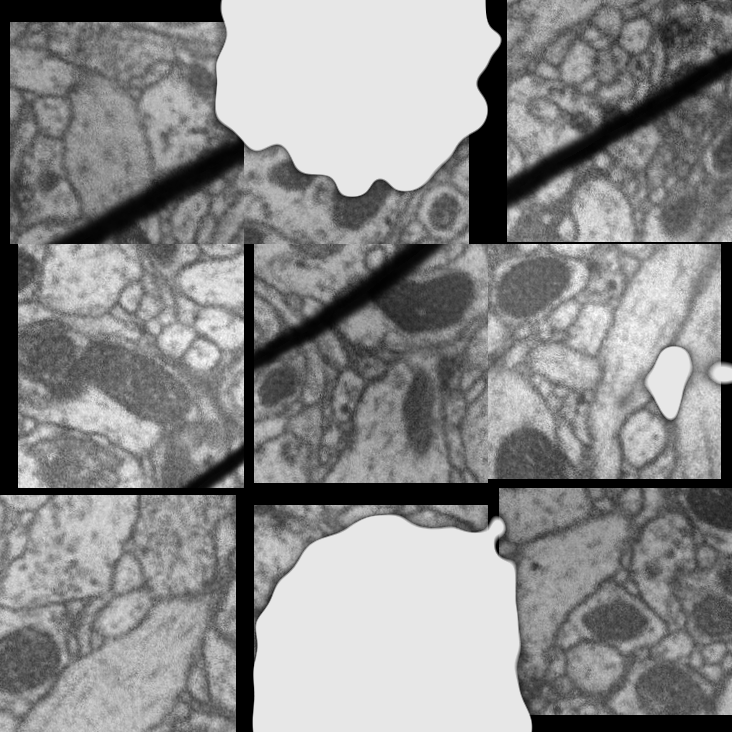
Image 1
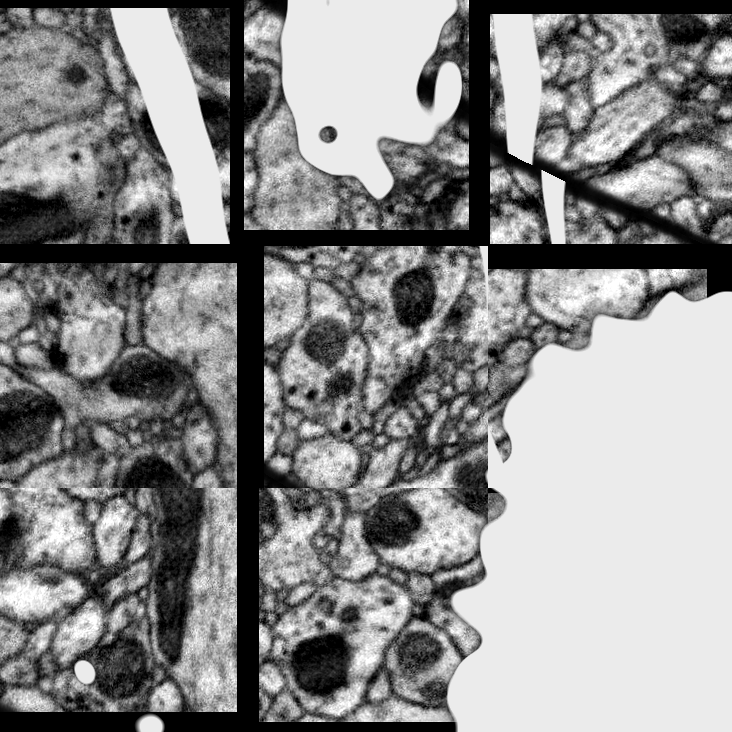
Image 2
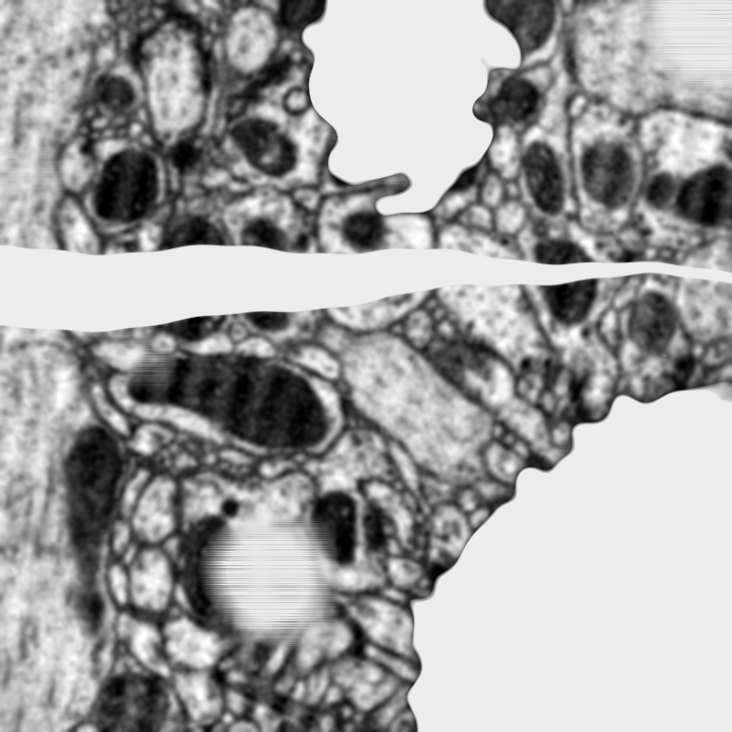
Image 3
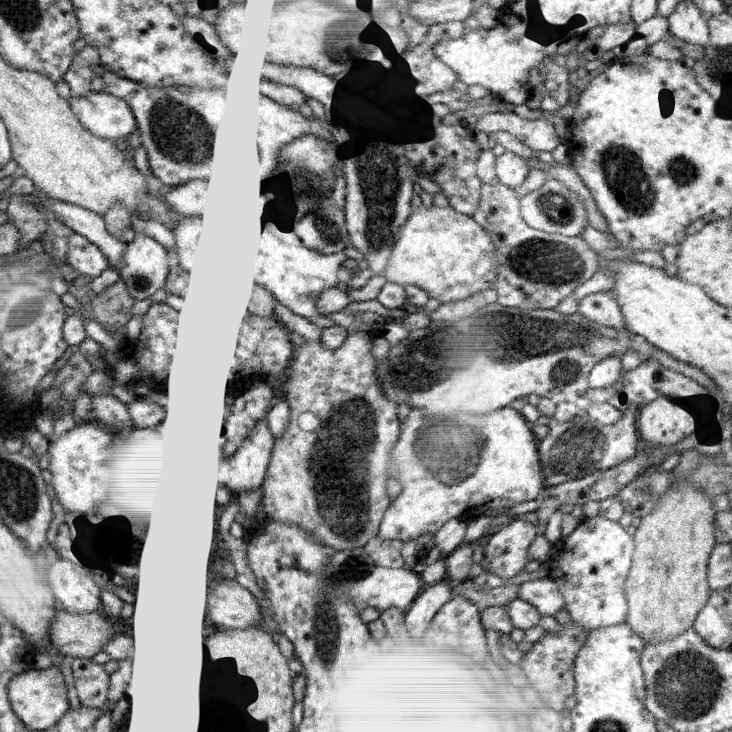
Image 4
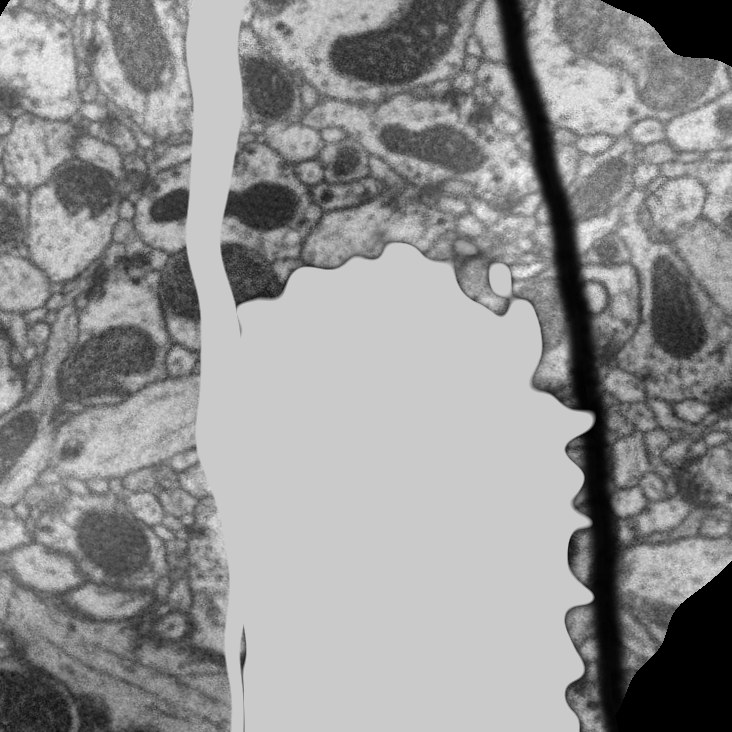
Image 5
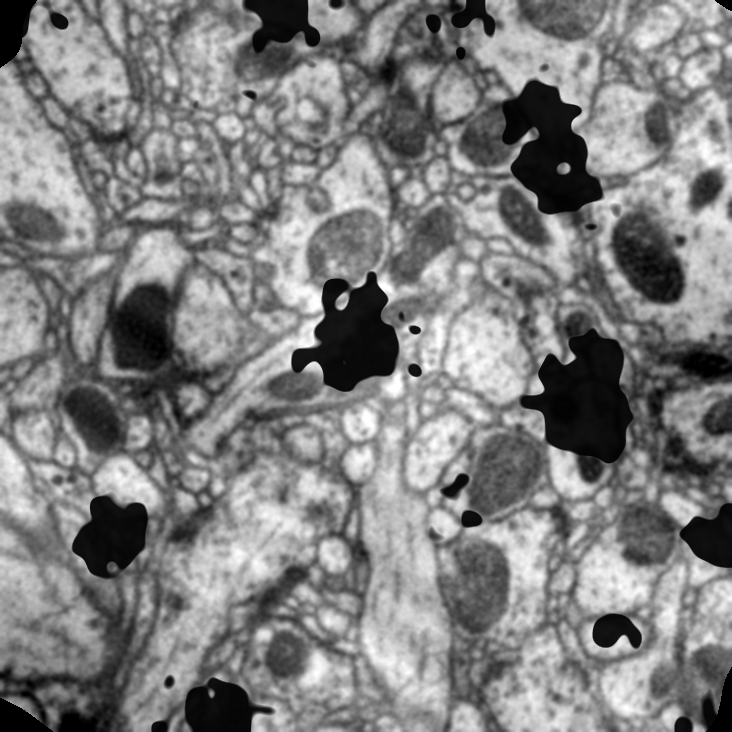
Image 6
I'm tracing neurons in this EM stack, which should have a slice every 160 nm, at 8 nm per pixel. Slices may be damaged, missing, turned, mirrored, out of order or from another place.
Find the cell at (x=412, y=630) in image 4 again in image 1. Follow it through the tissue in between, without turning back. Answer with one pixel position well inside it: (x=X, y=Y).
(x=315, y=364)

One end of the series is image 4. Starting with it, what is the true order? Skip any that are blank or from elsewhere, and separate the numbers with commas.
4, 1, 6, 5, 2, 3

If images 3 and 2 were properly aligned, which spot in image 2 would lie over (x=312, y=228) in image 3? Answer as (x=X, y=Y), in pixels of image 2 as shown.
(x=648, y=284)

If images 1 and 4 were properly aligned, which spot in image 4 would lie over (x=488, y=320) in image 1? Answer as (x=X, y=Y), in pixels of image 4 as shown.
(x=248, y=597)

